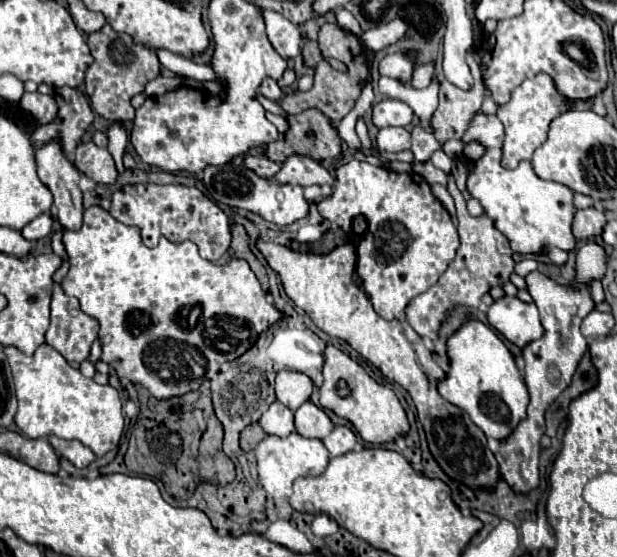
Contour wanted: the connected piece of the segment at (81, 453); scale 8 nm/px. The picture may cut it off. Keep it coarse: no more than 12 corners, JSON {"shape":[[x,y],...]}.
{"shape":[[51,435],[49,443],[57,455],[75,467],[87,467],[95,459],[91,449],[79,441]]}

